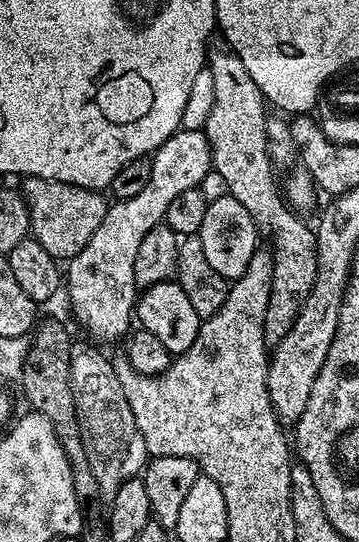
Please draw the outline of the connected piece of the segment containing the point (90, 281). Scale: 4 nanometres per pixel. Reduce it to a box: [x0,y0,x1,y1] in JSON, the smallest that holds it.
[66,131,213,340]

